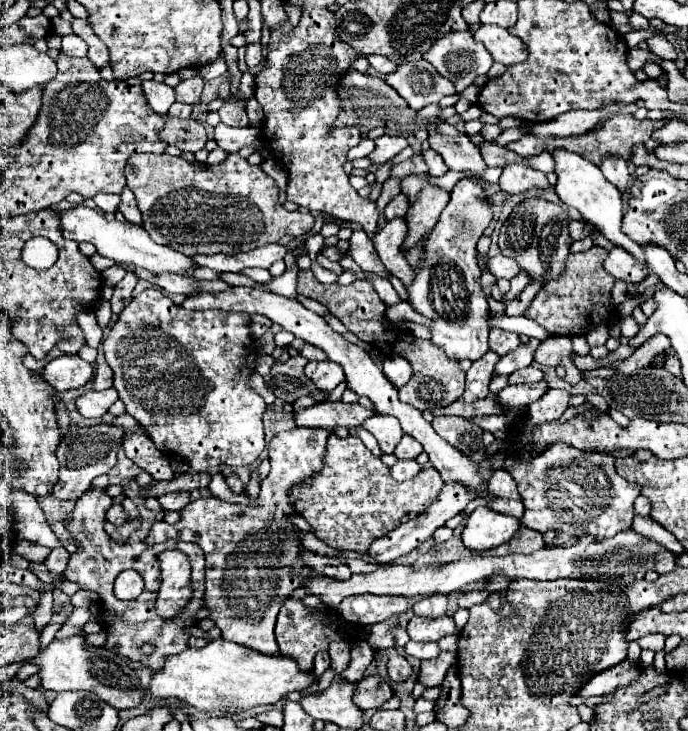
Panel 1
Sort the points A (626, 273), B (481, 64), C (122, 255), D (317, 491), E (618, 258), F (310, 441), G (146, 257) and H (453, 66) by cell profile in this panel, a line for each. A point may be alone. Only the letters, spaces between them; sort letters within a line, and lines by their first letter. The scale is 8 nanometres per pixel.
A E
B H
C G
D
F

